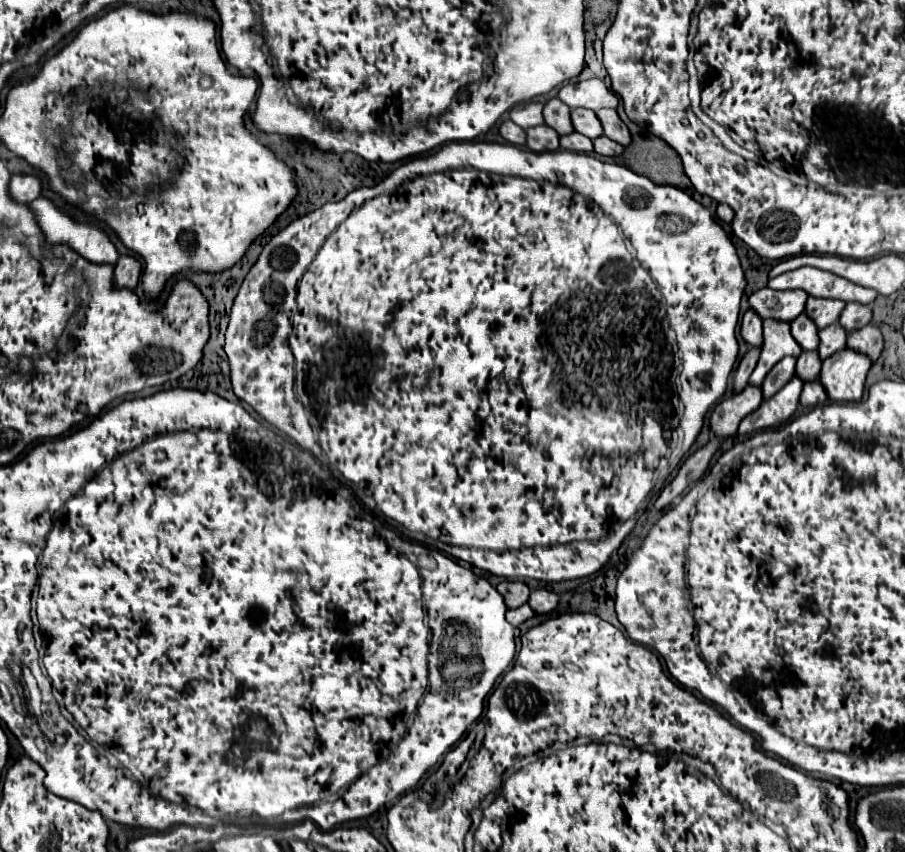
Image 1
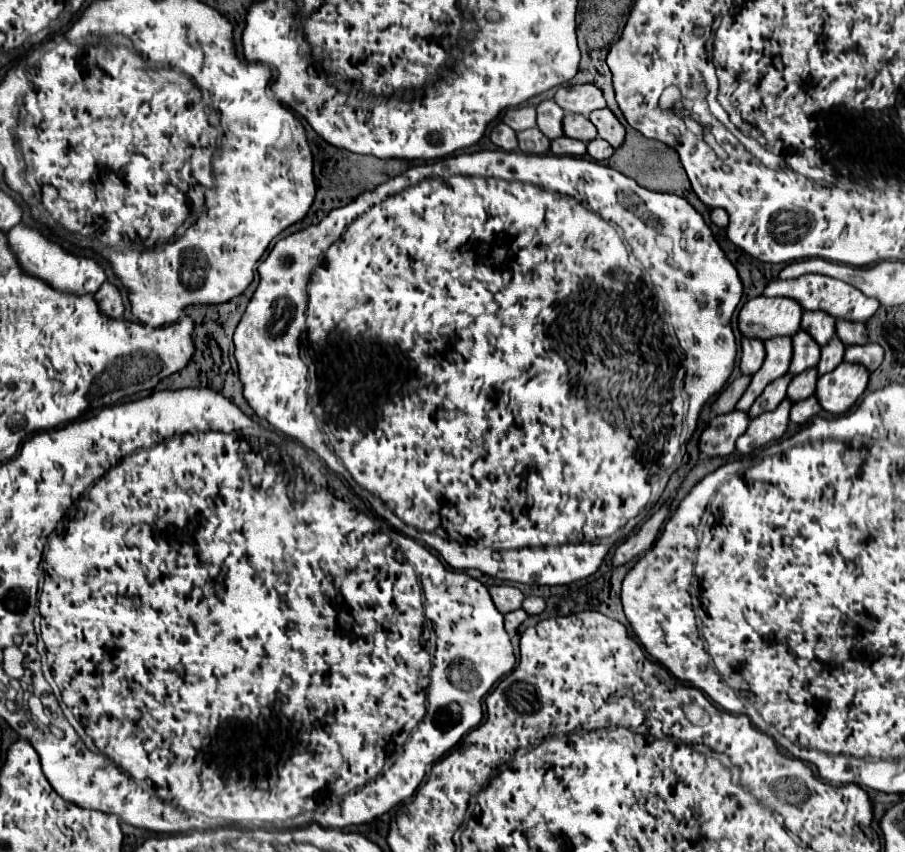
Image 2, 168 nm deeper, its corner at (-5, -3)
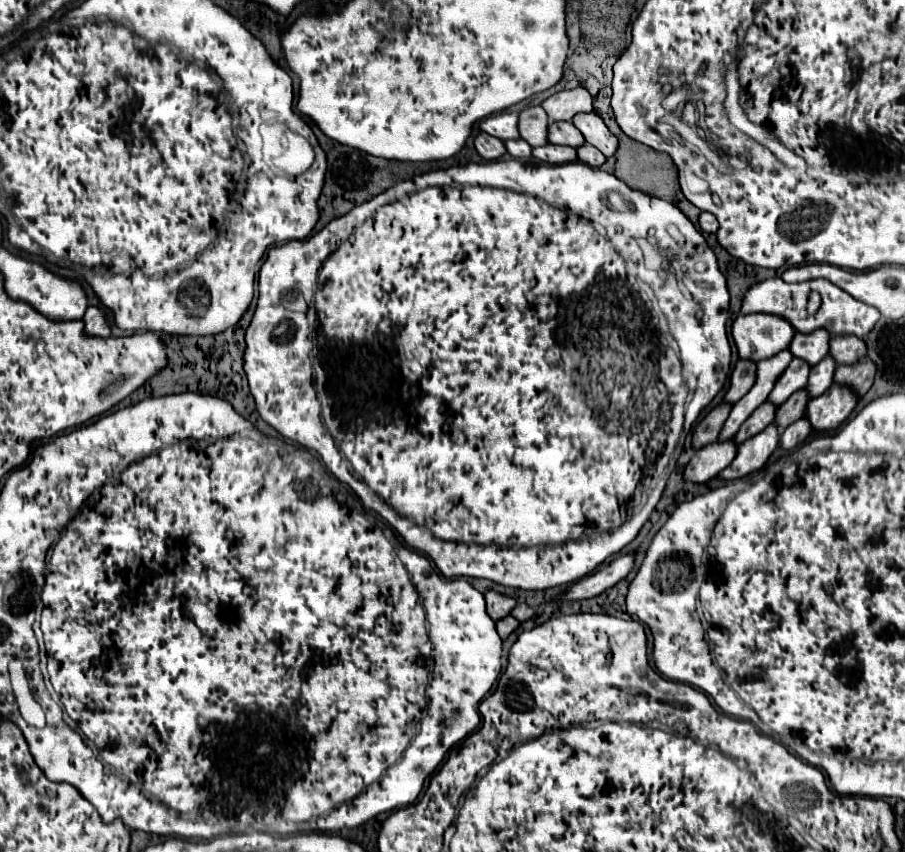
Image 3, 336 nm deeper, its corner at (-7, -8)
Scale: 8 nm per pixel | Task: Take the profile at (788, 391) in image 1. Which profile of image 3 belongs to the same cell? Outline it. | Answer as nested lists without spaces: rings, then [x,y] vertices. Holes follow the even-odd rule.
[[[771,423],[761,433],[753,435],[751,439],[747,439],[745,443],[739,445],[737,457],[733,459],[733,463],[729,467],[725,467],[721,471],[719,477],[731,481],[731,479],[739,479],[739,477],[745,477],[745,475],[761,469],[765,465],[765,461],[769,459],[769,455],[779,445],[779,437],[781,437],[779,427],[775,427],[775,423]]]

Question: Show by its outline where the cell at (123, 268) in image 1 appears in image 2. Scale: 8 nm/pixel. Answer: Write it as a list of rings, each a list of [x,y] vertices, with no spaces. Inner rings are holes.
[[[105,282],[105,284],[101,286],[101,290],[95,292],[93,298],[95,298],[101,314],[105,314],[105,316],[109,316],[109,318],[121,318],[121,316],[123,316],[123,310],[125,310],[125,306],[123,306],[123,296],[121,296],[121,292],[119,292],[113,284]]]

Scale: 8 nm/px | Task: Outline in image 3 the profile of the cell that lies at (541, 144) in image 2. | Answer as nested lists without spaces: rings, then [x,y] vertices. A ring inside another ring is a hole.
[[[511,139],[505,143],[507,151],[515,157],[515,159],[529,159],[531,153],[533,153],[533,147],[529,143],[523,143],[523,139]]]

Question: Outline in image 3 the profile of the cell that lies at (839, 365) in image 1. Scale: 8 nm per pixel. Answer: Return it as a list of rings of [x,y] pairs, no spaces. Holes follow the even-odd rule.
[[[833,383],[823,395],[809,399],[805,415],[811,419],[811,425],[817,431],[837,429],[851,415],[857,399],[859,397],[855,391],[851,391],[851,387],[839,387]]]

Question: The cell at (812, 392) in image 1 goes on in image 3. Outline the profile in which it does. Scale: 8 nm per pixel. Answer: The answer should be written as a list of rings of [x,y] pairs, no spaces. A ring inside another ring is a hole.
[[[807,417],[805,419],[799,419],[799,421],[791,423],[791,427],[787,427],[781,433],[781,447],[787,449],[787,451],[791,451],[791,449],[803,445],[809,439],[811,433],[813,433],[813,427],[811,427],[809,419]]]

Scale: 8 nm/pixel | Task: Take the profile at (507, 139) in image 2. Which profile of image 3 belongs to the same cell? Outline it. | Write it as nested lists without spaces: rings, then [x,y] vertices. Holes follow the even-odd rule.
[[[479,133],[477,137],[475,137],[475,149],[477,149],[477,153],[483,157],[483,159],[499,159],[499,157],[503,157],[505,153],[507,153],[507,149],[505,149],[505,143],[503,141],[497,141],[497,139],[493,139],[491,135],[485,135],[485,133]]]

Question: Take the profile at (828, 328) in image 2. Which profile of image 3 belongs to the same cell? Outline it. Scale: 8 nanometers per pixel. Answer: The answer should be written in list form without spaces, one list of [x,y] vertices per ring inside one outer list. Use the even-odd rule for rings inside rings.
[[[815,331],[815,335],[799,335],[795,333],[789,351],[795,357],[805,359],[809,365],[817,365],[829,353],[829,339],[827,331]]]

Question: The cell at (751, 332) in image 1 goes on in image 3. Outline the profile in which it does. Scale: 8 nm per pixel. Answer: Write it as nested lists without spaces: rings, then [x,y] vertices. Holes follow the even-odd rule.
[[[739,359],[731,373],[731,383],[729,391],[725,393],[725,401],[737,403],[753,387],[755,379],[757,379],[757,363],[751,359]]]

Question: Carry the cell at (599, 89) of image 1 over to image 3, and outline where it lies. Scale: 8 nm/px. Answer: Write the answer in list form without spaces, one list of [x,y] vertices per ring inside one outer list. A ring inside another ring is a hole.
[[[577,87],[571,91],[561,91],[551,95],[541,103],[551,121],[571,121],[577,113],[593,111],[593,97],[587,89]]]

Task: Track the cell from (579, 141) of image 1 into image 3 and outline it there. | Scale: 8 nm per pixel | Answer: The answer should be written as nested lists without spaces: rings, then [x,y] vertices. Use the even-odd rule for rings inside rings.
[[[543,145],[543,147],[537,147],[533,151],[533,157],[545,161],[545,163],[569,163],[569,161],[575,161],[577,159],[577,149],[573,147],[565,147],[565,145]]]

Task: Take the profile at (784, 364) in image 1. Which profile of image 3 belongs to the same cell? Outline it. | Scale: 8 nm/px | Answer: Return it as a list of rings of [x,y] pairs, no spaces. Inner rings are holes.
[[[771,401],[761,403],[761,405],[751,413],[751,417],[741,425],[741,431],[739,431],[733,439],[735,439],[737,443],[743,443],[745,439],[761,433],[767,425],[771,425],[771,423],[775,421],[775,411],[777,411],[777,407],[775,407]]]

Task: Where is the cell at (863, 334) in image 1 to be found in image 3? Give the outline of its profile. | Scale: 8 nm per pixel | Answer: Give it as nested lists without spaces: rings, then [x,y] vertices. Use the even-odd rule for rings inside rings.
[[[861,359],[851,367],[839,365],[835,371],[835,381],[855,389],[859,397],[863,397],[869,391],[869,387],[873,385],[873,377],[875,377],[875,363],[871,363],[871,359]]]

